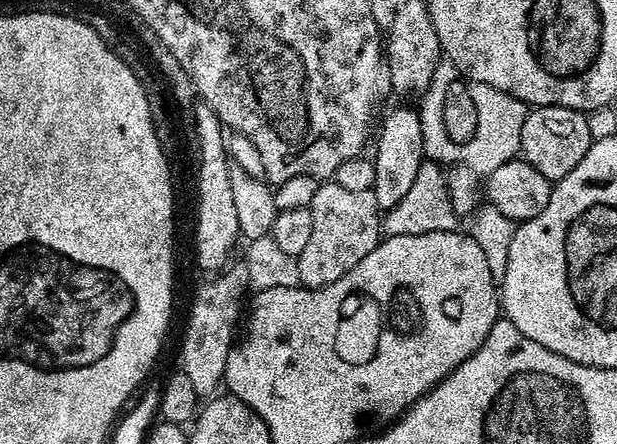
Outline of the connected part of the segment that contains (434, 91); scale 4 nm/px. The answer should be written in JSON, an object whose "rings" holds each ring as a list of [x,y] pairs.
{"rings":[[[440,61],[433,73],[433,81],[428,85],[417,103],[419,120],[421,121],[421,137],[423,138],[423,154],[431,161],[458,161],[473,169],[481,177],[488,177],[495,169],[505,165],[513,157],[519,155],[519,142],[521,141],[521,125],[525,121],[529,107],[528,104],[514,99],[506,91],[494,91],[484,83],[471,83],[471,96],[473,105],[477,105],[477,129],[467,143],[454,143],[443,133],[443,91],[451,83],[456,82],[457,72],[450,61]]]}

